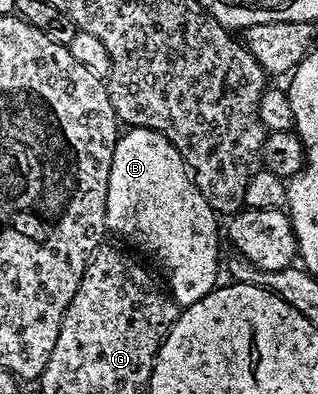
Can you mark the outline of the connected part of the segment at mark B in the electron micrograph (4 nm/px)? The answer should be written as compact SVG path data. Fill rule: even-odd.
M129 127L118 136L111 155L111 175L107 179L107 211L105 223L110 234L126 237L138 254L154 257L169 276L168 292L178 306L199 303L219 284L217 278L217 221L218 214L203 199L193 183L193 178L179 155L179 151L162 133L150 129Z

